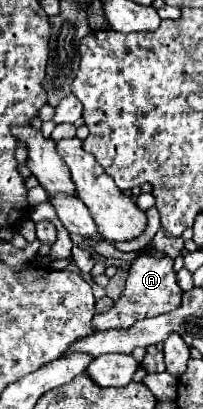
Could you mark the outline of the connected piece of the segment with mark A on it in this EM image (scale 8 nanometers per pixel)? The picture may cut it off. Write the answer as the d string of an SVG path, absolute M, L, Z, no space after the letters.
M137 253L135 261L131 263L129 277L125 291L121 297L115 301L115 307L109 313L95 315L91 325L95 331L107 331L107 329L129 329L135 321L145 319L145 317L157 317L161 313L173 311L181 303L181 289L177 285L175 273L173 273L173 259L169 255L157 259L151 253Z

